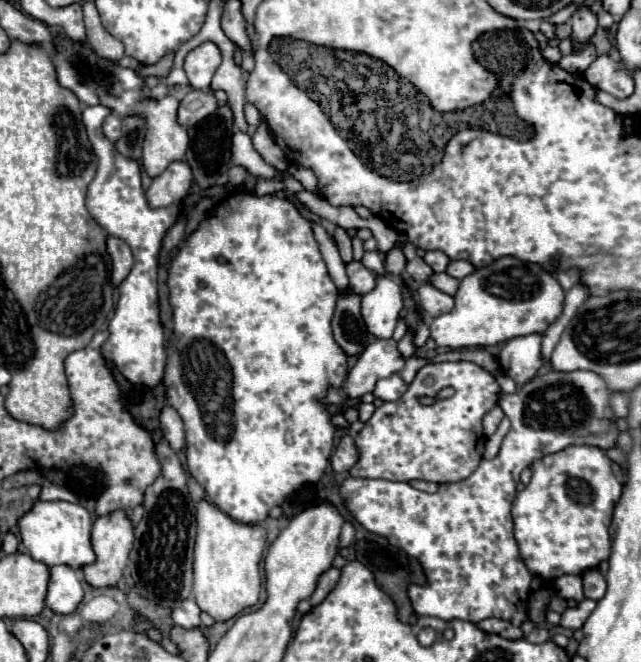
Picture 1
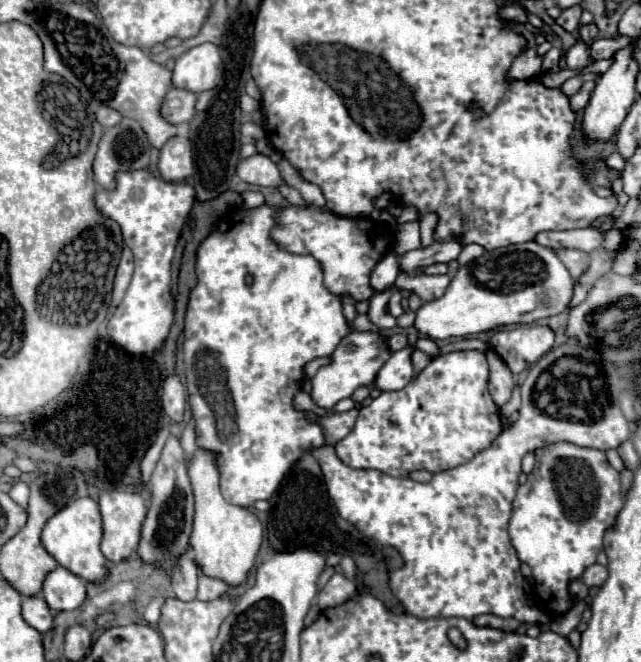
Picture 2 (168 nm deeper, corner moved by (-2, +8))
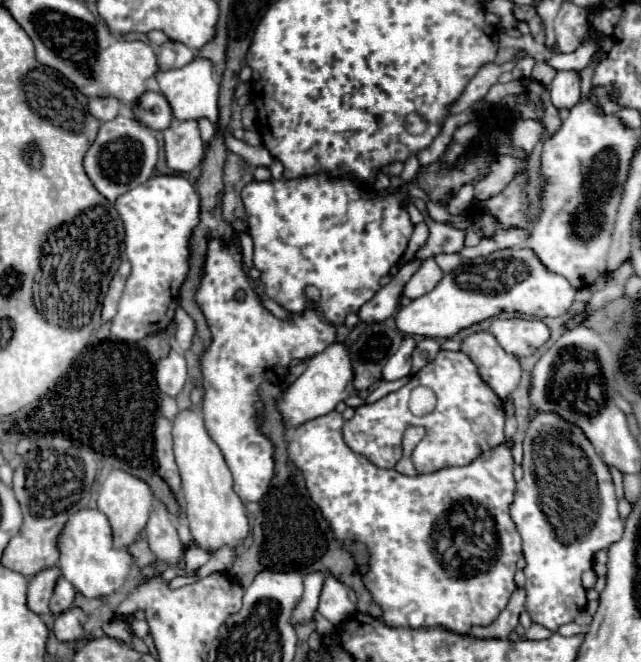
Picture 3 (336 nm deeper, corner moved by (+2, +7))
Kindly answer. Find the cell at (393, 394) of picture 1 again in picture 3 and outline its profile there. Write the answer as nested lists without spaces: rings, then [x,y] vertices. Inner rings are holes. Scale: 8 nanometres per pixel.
[[[404,339],[400,349],[388,359],[388,363],[382,369],[382,379],[384,381],[396,381],[400,377],[410,375],[410,363],[412,363],[412,351],[414,351],[416,341],[414,339]]]

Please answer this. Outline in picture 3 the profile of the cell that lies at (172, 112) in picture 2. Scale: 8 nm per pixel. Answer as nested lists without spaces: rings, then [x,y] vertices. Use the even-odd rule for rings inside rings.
[[[146,91],[134,107],[134,115],[152,129],[166,129],[172,123],[172,107],[162,93]]]

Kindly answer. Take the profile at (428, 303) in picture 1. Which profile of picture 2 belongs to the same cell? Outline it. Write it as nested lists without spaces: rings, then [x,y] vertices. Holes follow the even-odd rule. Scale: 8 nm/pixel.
[[[400,272],[396,278],[396,286],[400,290],[410,290],[414,292],[422,302],[430,302],[440,298],[450,284],[450,276],[432,276],[432,274],[418,274],[418,276],[408,276]]]

